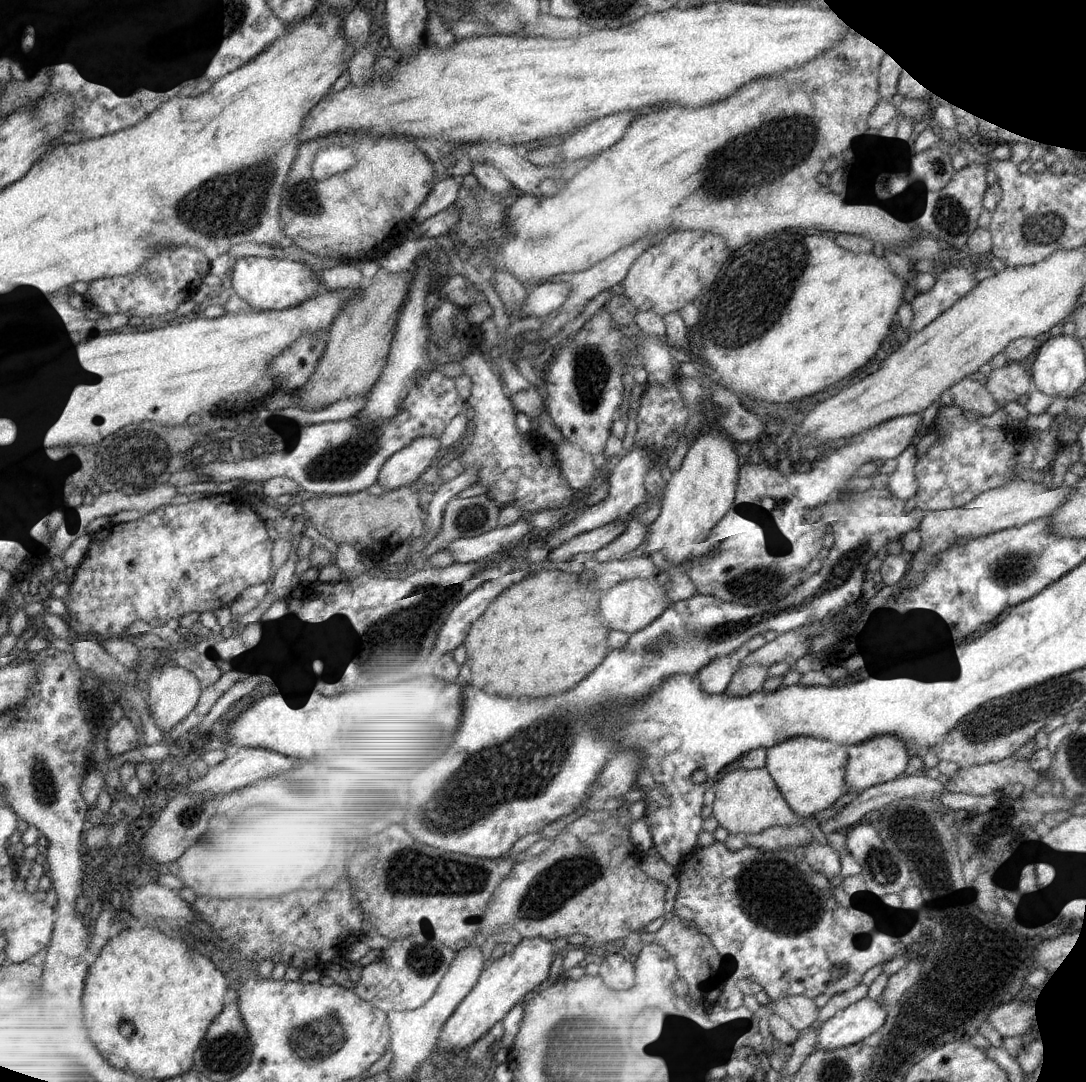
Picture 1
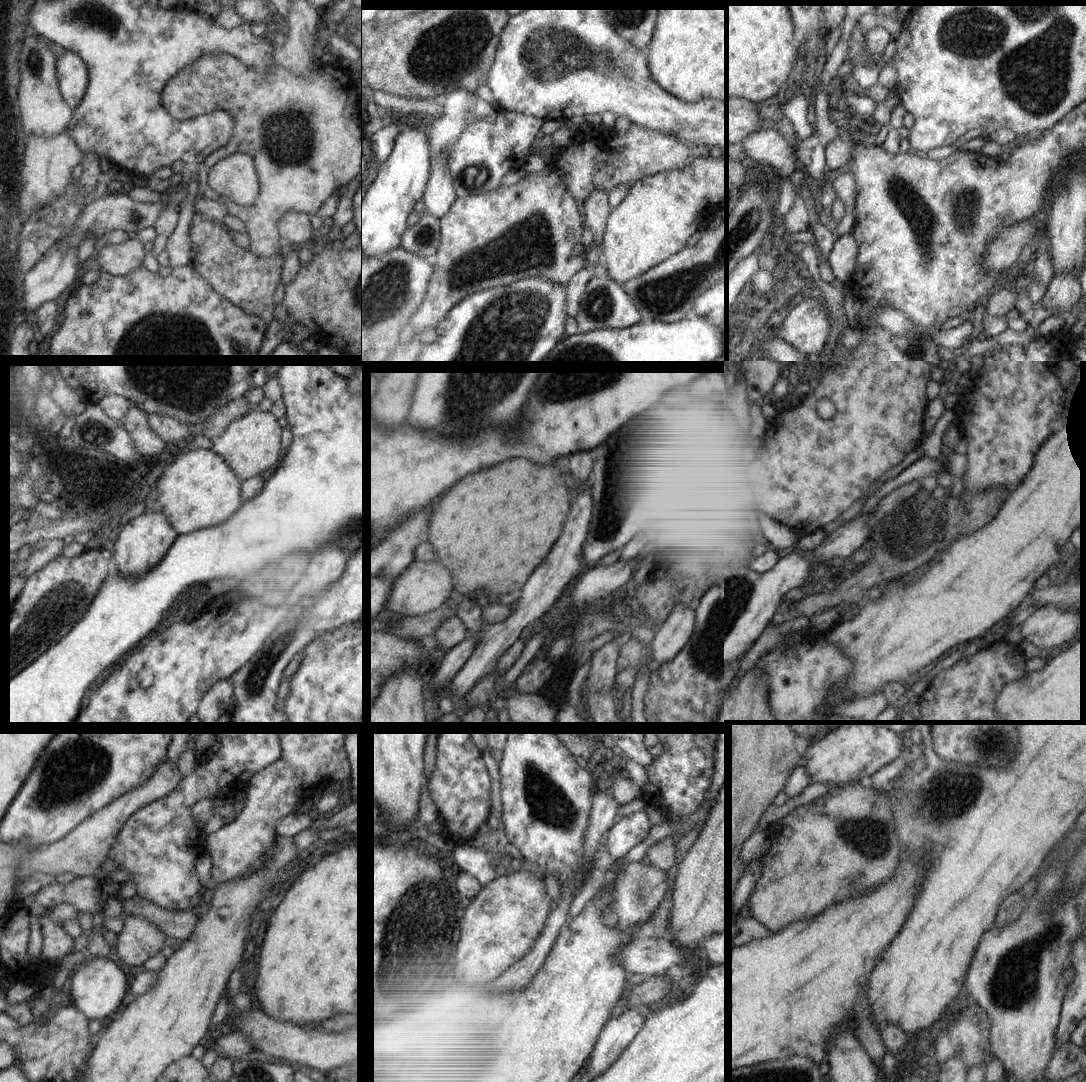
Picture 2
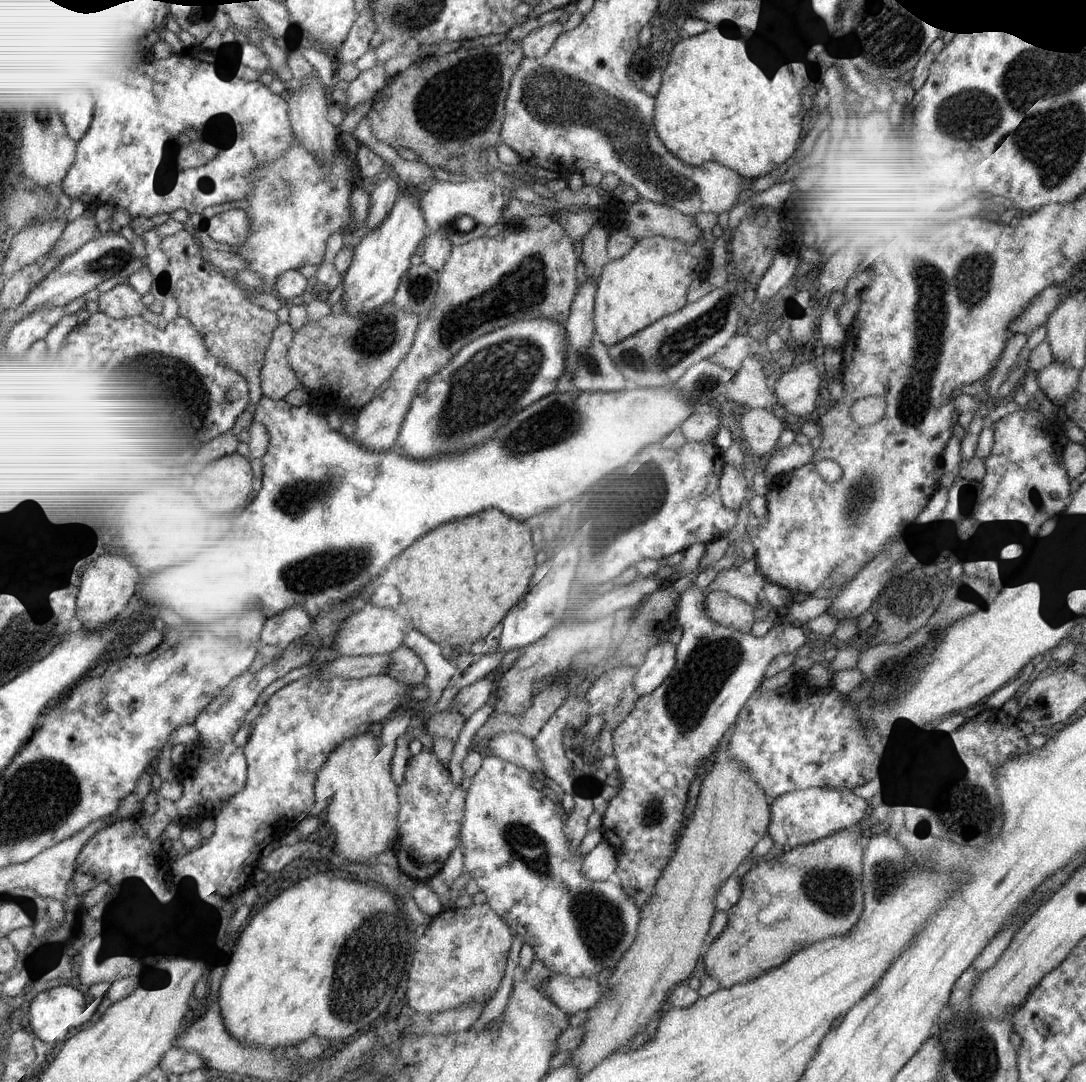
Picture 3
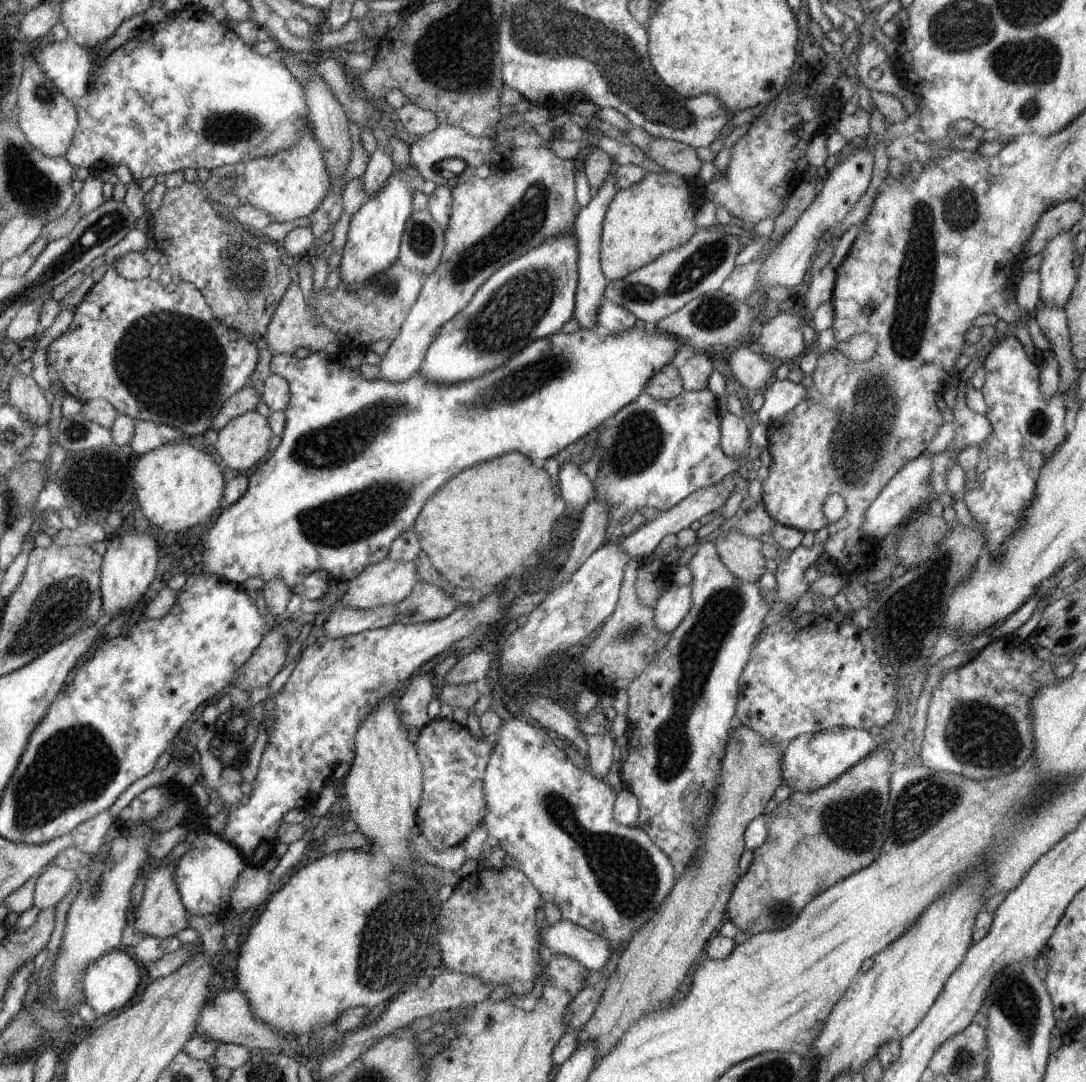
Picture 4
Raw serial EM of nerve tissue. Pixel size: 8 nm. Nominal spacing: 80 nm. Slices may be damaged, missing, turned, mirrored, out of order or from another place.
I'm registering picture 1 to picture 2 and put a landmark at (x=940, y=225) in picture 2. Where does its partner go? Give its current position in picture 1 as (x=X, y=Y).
(x=20, y=735)

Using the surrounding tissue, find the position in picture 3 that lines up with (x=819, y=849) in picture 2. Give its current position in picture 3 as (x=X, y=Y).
(x=786, y=905)

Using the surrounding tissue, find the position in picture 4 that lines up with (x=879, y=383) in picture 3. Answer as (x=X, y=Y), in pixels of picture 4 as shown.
(x=873, y=318)

